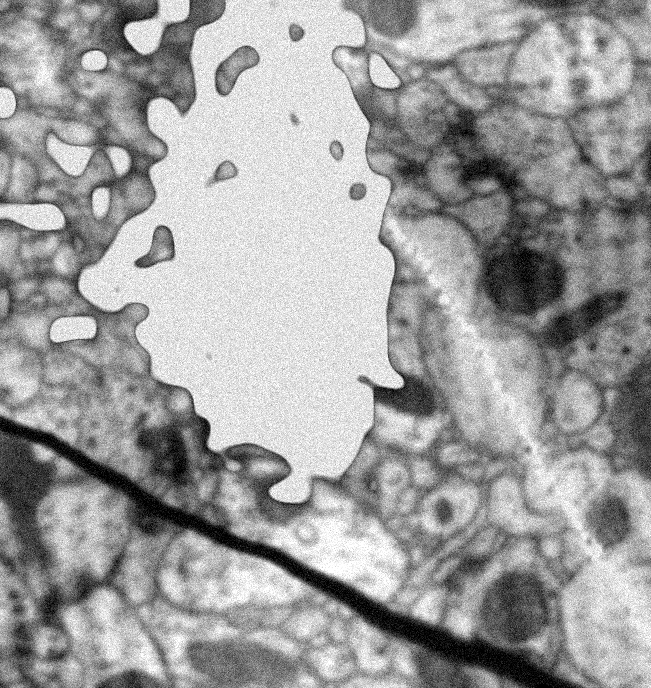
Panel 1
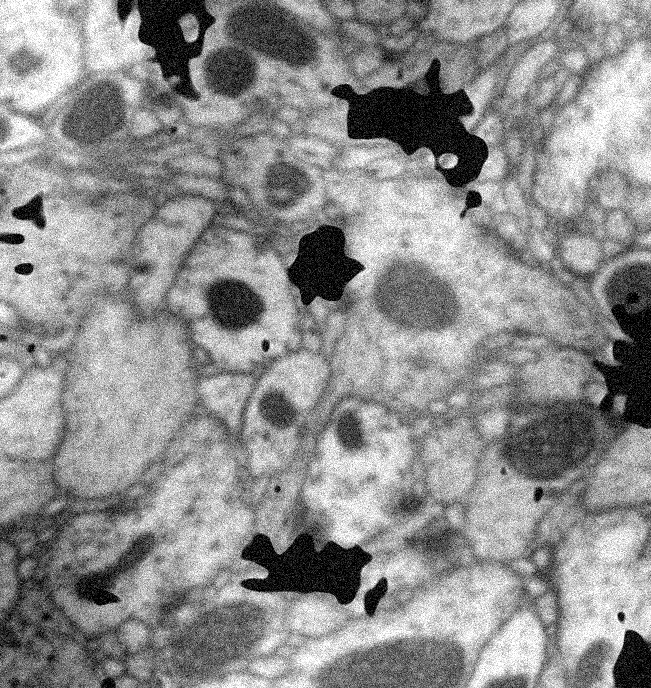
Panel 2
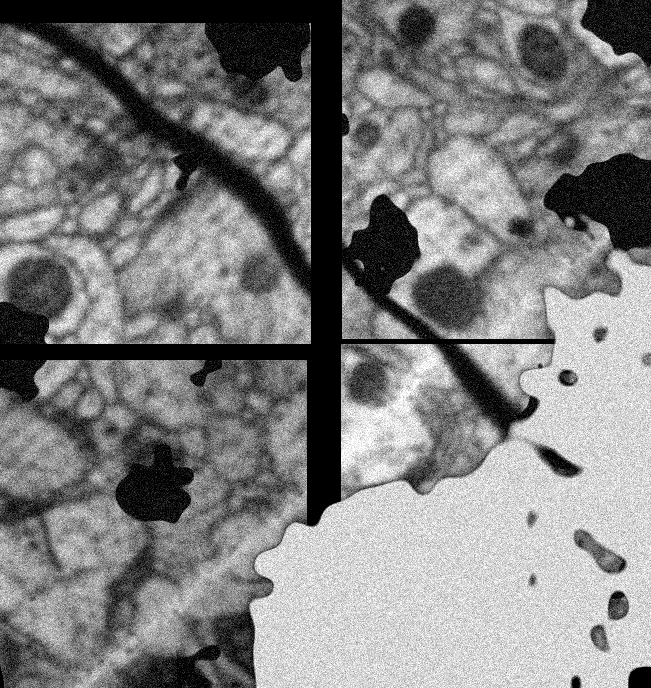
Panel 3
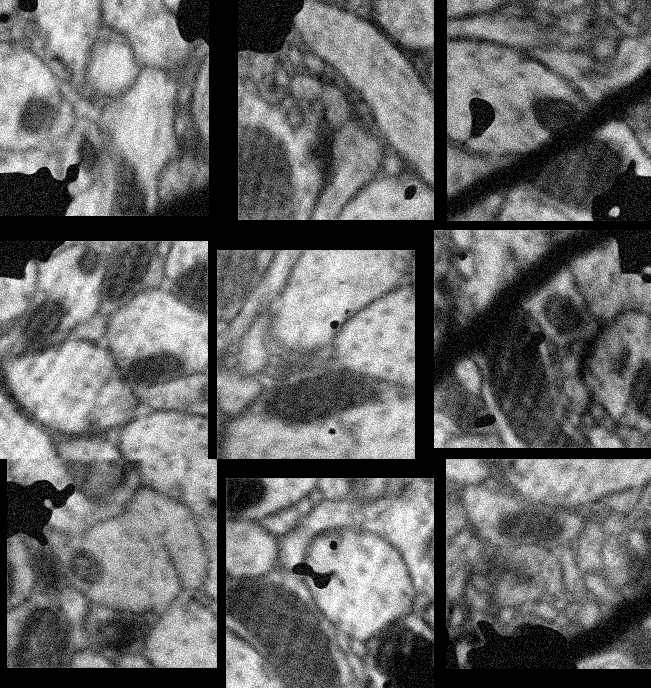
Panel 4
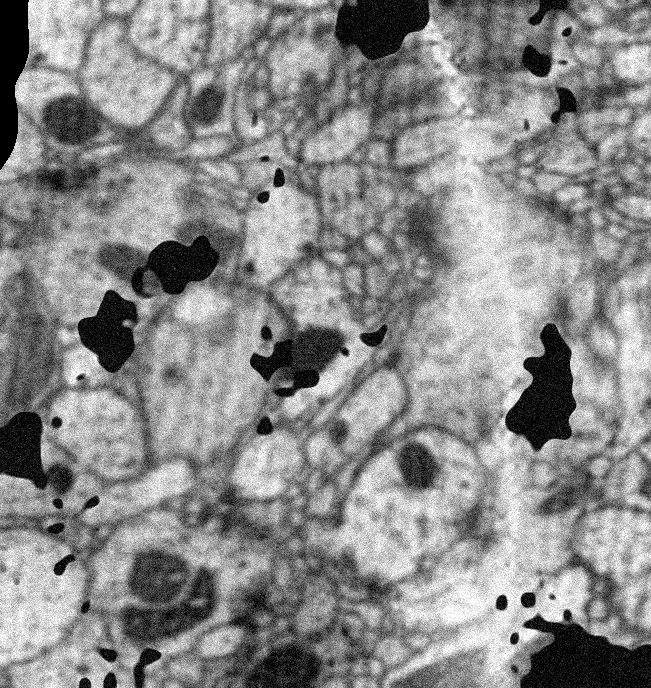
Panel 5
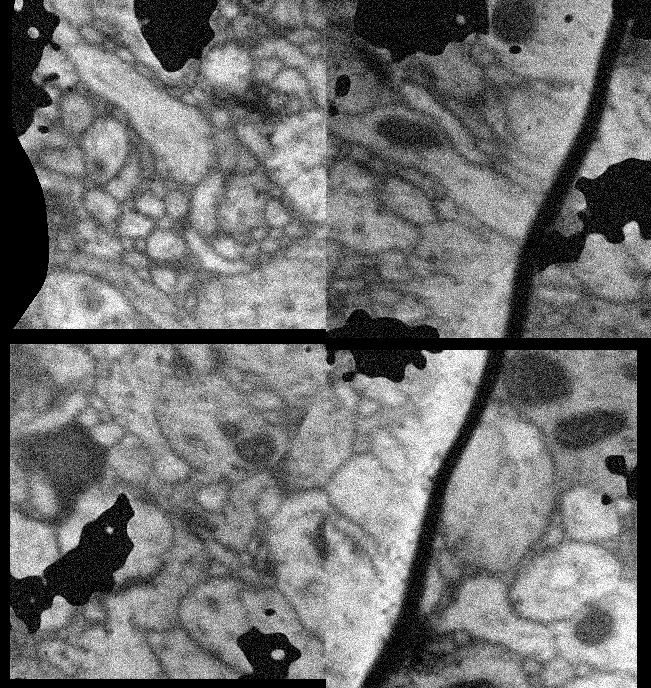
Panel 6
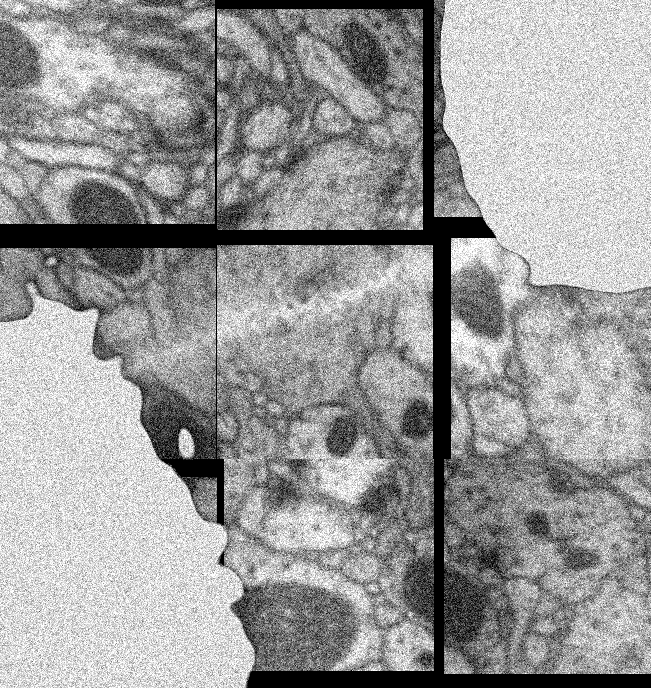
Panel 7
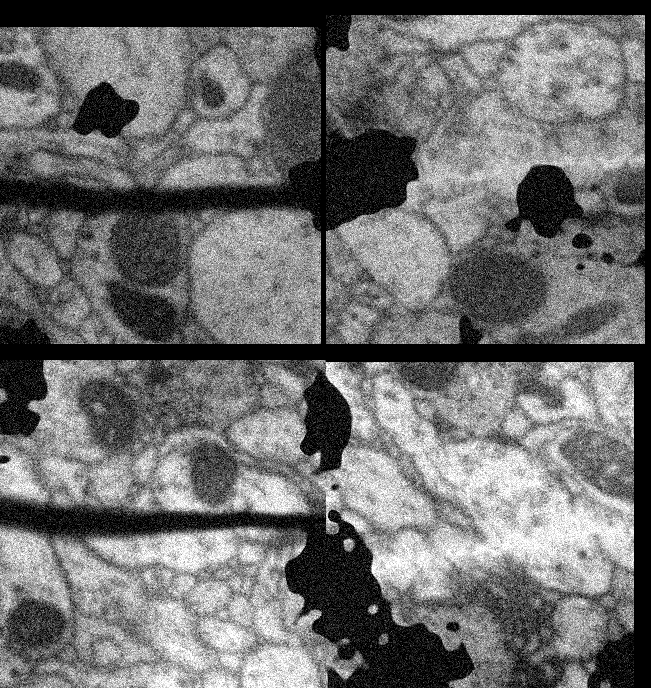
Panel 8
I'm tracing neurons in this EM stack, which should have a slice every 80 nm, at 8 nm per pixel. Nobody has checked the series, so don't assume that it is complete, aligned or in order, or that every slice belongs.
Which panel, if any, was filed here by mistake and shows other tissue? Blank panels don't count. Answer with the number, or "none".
4

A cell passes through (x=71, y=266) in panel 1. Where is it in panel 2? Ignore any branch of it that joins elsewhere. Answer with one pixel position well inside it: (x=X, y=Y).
(x=579, y=256)

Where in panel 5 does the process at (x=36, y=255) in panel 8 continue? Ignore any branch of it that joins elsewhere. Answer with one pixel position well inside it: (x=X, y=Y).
(x=222, y=643)

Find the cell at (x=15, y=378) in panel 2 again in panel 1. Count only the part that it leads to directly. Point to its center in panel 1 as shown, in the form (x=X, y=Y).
(x=576, y=405)

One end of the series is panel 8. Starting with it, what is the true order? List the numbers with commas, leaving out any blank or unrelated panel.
8, 1, 6, 5, 3, 7, 2

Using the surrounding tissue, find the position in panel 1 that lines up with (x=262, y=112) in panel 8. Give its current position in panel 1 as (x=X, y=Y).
(x=611, y=415)

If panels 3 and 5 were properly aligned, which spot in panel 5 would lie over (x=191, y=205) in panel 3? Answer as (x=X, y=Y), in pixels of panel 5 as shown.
(x=553, y=224)

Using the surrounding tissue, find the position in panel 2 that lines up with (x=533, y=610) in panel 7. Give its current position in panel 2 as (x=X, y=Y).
(x=125, y=654)

